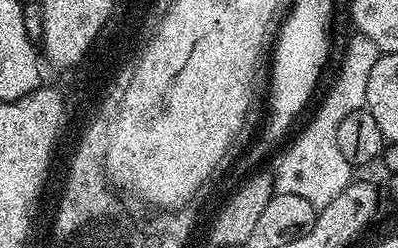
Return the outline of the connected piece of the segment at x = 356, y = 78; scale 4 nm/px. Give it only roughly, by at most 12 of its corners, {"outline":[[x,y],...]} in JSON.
{"outline":[[355,33],[310,123],[282,154],[277,193],[315,208],[352,181],[339,125],[363,109],[379,48]]}

